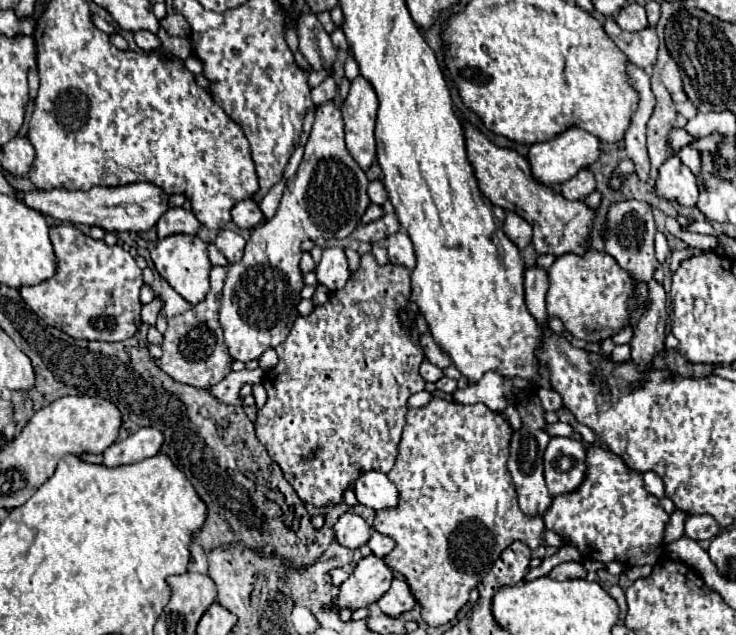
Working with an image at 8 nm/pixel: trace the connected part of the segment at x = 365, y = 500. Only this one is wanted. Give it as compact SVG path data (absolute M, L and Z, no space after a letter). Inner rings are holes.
M366 471L354 481L356 499L372 509L388 509L398 503L396 485L380 471Z

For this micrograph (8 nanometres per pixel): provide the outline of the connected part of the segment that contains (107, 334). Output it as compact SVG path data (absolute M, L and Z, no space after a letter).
M74 225L50 227L50 243L56 255L56 273L34 287L18 289L26 305L50 327L58 327L74 339L124 341L134 337L142 323L140 287L144 283L134 257L124 247L96 241Z

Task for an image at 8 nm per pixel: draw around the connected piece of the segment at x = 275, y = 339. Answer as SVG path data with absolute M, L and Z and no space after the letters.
M326 101L316 109L304 157L294 177L286 181L276 215L252 229L242 261L228 265L220 303L220 325L232 359L242 363L260 359L266 349L272 349L286 339L298 317L298 293L304 287L298 267L302 257L300 243L306 239L316 241L350 235L370 205L370 197L366 193L368 183L364 169L354 163L344 145L340 109L334 101Z

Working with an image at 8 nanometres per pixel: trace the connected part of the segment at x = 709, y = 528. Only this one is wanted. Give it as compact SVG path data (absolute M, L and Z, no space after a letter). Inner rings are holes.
M688 515L686 537L690 539L712 539L720 533L720 527L712 515Z

